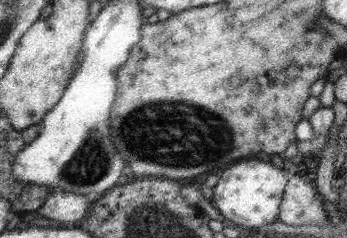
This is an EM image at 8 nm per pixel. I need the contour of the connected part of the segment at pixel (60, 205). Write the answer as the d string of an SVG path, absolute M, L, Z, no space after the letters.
M56 190L48 196L44 206L36 211L37 217L46 217L56 221L80 221L92 209L94 200L79 193Z

